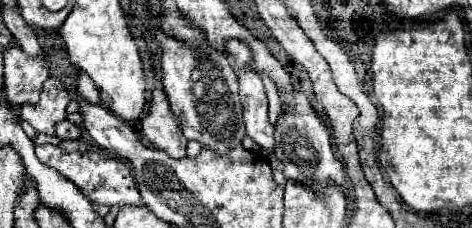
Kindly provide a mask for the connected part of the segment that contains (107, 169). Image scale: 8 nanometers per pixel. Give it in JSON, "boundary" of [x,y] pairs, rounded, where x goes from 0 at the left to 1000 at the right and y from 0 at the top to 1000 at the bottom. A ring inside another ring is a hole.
{"boundary":[[[76,636],[76,680],[93,724],[110,724],[136,776],[148,776],[148,794],[161,794],[174,846],[182,846],[182,864],[191,864],[191,882],[199,882],[203,899],[229,899],[229,908],[233,899],[305,899],[275,732],[258,715],[254,697],[220,689],[203,662],[136,671],[119,636]]]}

